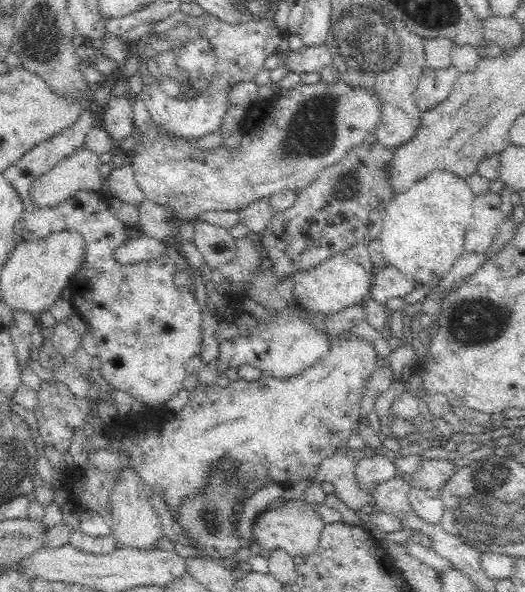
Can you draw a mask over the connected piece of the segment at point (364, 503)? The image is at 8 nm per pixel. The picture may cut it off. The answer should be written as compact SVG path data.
M336 453L329 458L324 458L319 466L313 483L330 483L335 491L334 495L345 503L352 511L361 509L364 511L367 506L373 514L380 512L371 495L363 495L363 491L357 487L354 476L355 462L344 453Z

